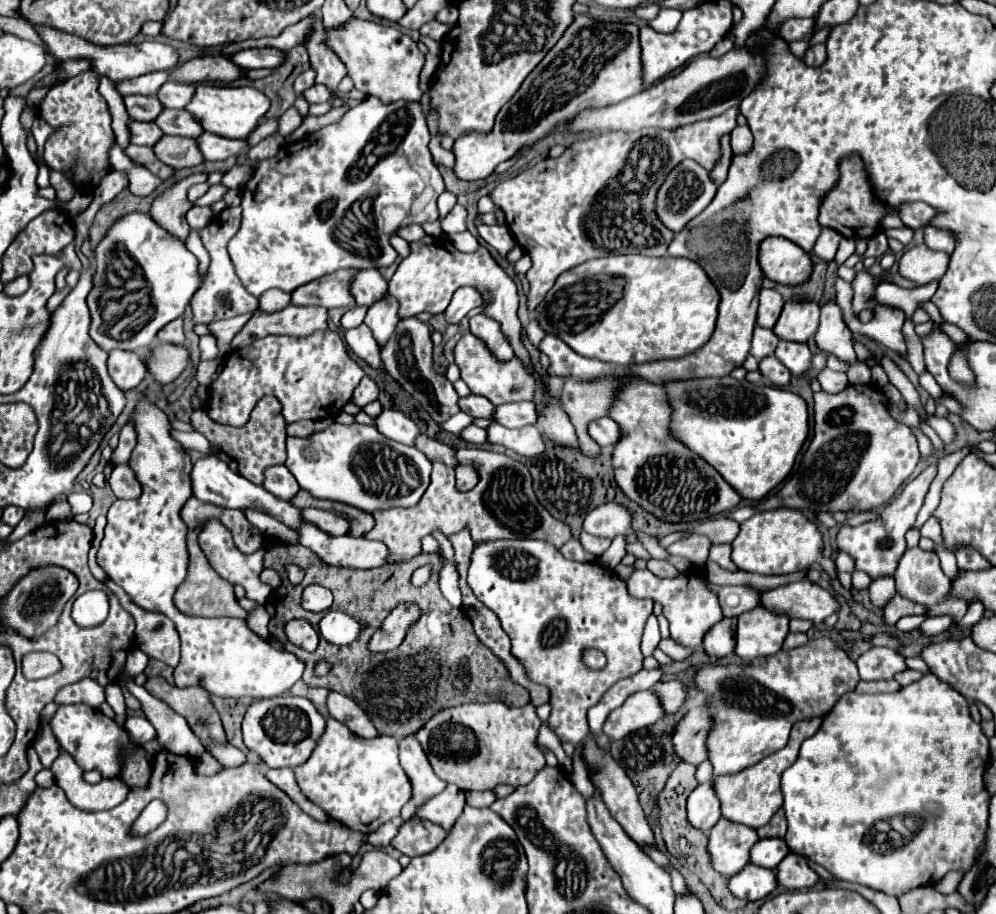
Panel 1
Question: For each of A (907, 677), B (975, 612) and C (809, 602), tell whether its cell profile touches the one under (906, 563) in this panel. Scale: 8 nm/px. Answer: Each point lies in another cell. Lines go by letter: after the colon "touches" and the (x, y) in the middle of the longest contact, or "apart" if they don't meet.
A: apart
B: touches (964, 615)
C: apart

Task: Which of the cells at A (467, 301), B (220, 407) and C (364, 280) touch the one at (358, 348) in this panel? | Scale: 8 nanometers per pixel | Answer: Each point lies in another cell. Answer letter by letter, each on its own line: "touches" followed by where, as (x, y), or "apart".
A: apart
B: touches (347, 348)
C: apart

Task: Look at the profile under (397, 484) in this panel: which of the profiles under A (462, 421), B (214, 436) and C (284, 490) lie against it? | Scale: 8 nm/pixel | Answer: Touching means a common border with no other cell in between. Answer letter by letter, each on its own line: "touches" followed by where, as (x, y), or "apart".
A: apart
B: touches (286, 450)
C: touches (293, 476)

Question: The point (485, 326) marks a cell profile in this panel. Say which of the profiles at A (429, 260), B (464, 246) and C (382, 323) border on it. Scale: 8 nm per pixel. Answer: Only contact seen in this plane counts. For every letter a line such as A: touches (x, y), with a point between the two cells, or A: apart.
A: touches (502, 330)
B: apart
C: apart

